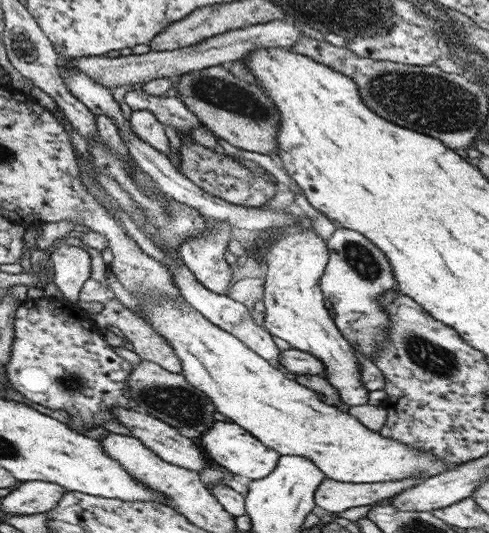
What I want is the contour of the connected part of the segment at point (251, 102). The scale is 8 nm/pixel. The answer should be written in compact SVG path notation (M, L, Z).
M218 65L184 73L175 86L178 91L176 96L182 98L186 108L210 133L246 151L262 155L278 151L278 108L260 85L248 83L230 73L227 66Z

